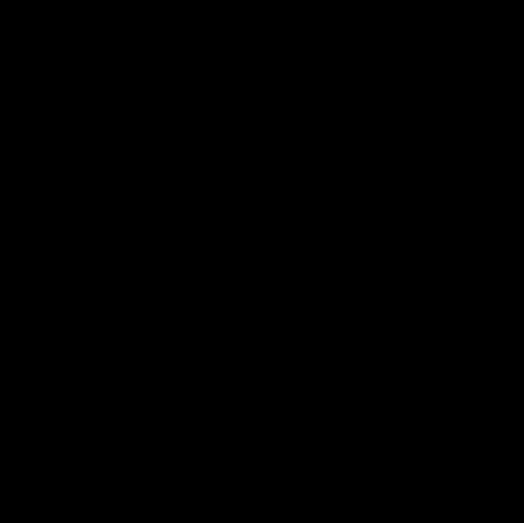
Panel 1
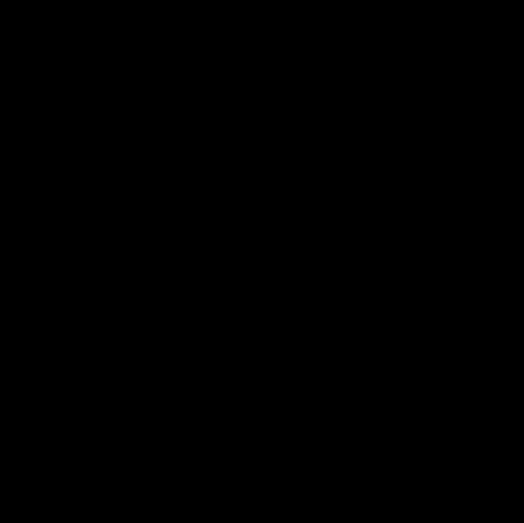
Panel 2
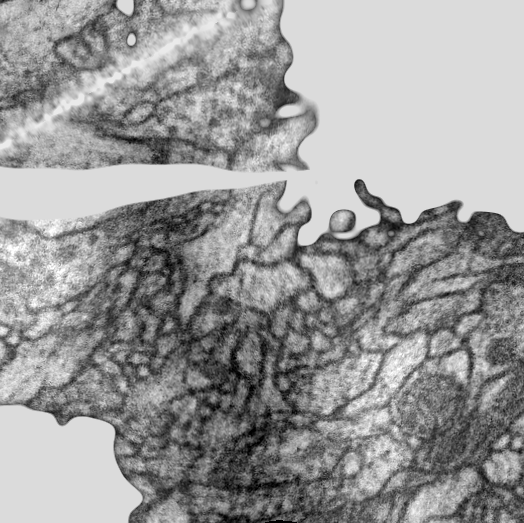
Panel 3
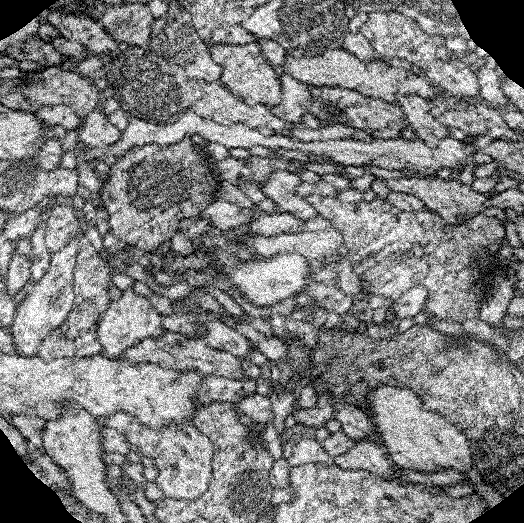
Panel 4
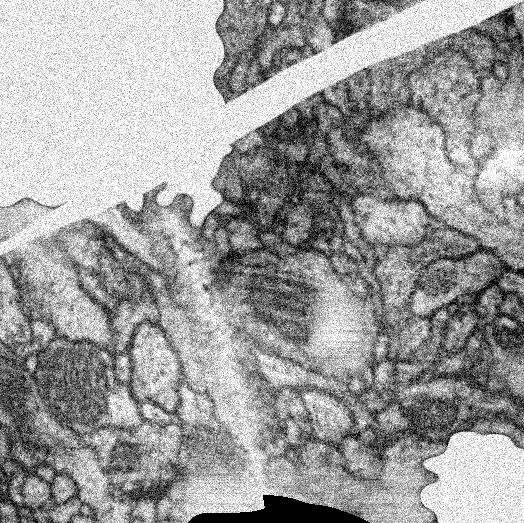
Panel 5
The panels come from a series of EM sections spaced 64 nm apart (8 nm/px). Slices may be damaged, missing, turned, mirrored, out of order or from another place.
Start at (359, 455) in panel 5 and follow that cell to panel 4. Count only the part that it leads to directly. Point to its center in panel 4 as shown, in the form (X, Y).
(62, 115)

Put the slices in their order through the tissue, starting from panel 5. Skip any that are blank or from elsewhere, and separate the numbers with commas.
5, 4, 3

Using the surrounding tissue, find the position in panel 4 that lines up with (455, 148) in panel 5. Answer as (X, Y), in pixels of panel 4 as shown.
(127, 421)

